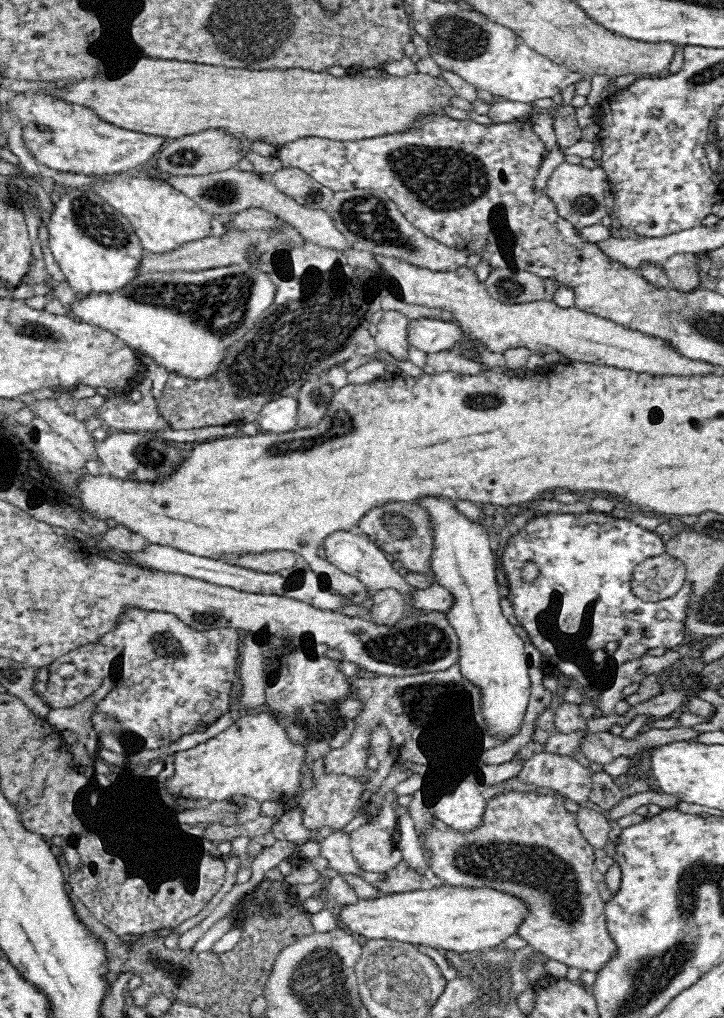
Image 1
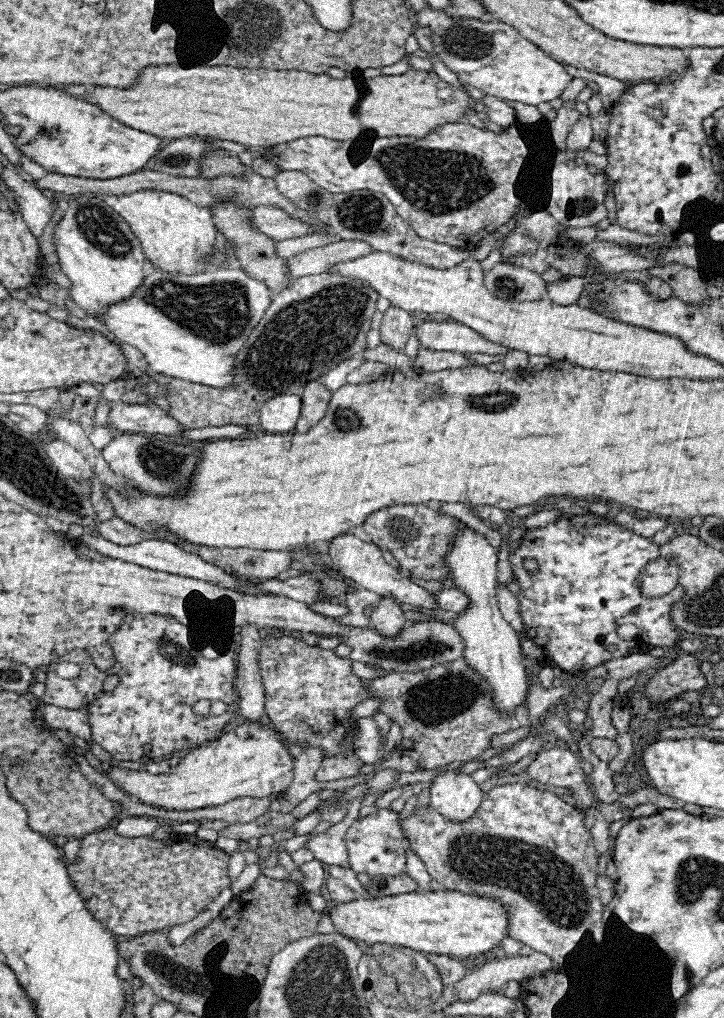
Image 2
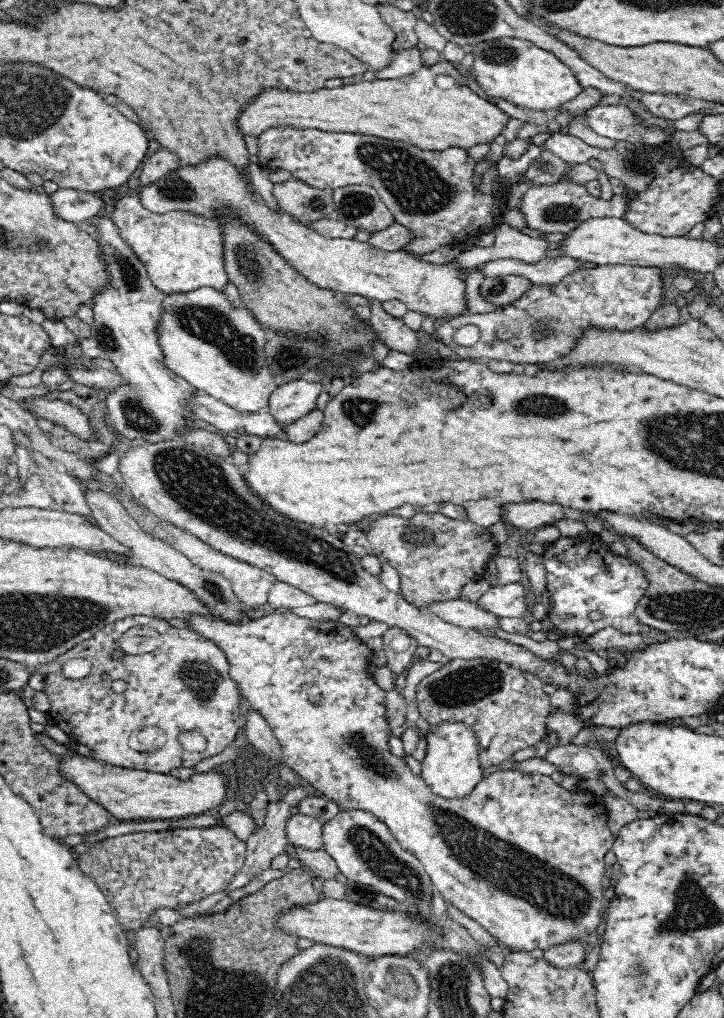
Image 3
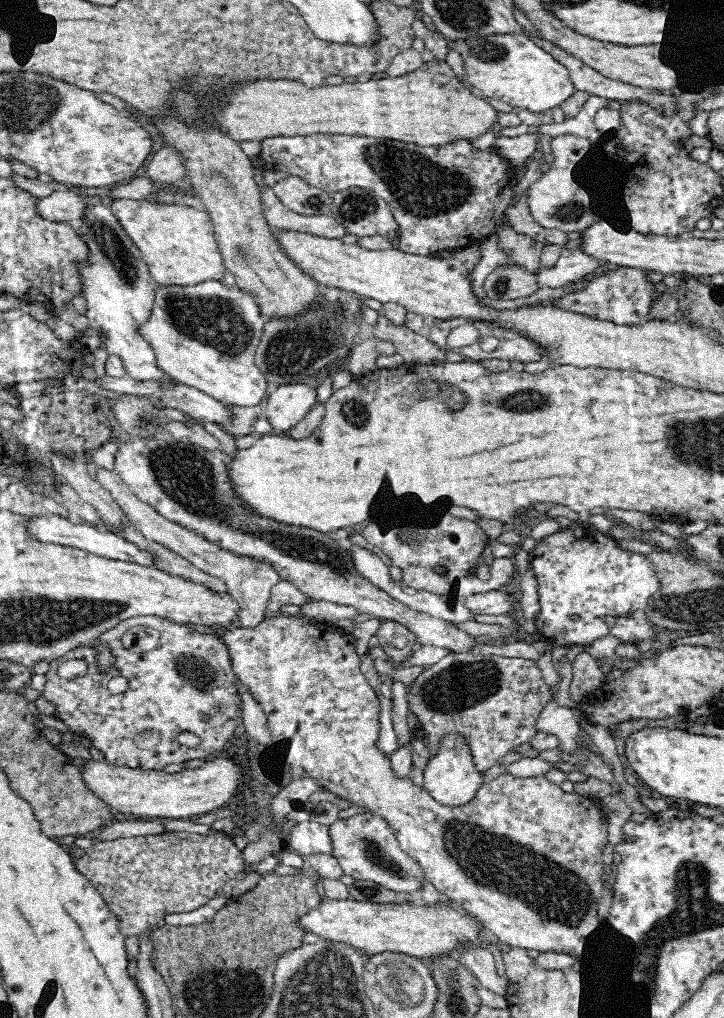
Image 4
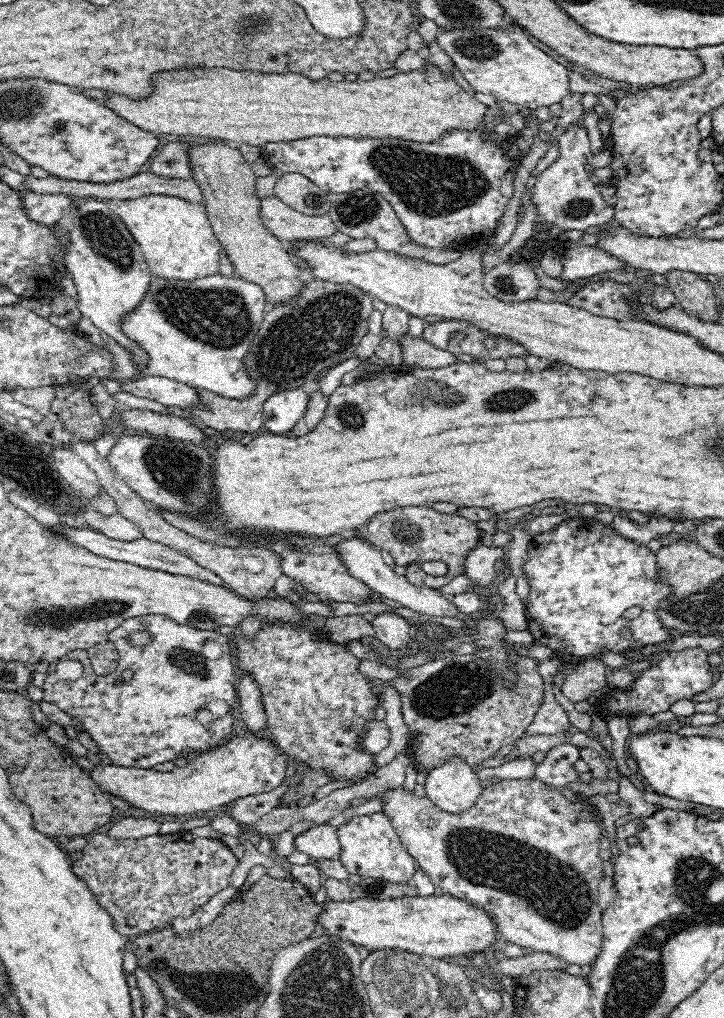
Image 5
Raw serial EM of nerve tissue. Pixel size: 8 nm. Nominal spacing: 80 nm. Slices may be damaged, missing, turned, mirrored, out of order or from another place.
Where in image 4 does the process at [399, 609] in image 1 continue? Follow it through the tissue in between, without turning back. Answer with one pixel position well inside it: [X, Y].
[399, 643]

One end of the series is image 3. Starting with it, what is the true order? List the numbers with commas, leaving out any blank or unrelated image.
3, 4, 5, 2, 1

